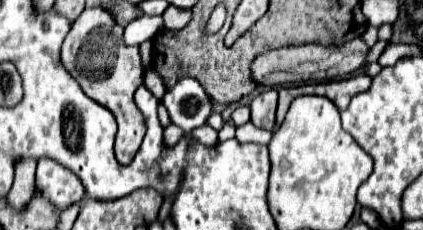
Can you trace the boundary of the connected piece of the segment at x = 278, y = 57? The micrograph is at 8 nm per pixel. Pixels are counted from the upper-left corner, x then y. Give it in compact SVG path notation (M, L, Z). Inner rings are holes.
M357 37L341 47L337 45L321 45L321 43L307 43L307 45L289 45L273 51L265 51L255 57L251 63L251 79L257 85L275 87L285 83L323 83L333 81L337 77L345 77L353 71L357 71L365 63L365 53L369 53L367 43Z

